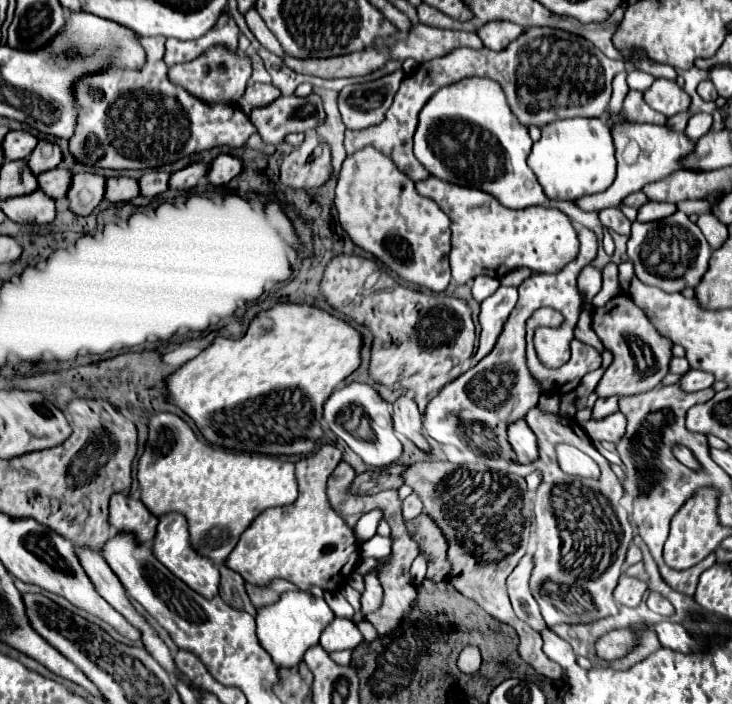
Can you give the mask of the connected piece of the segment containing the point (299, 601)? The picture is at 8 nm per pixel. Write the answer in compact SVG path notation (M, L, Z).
M290 590L290 592L284 592L278 602L258 608L256 636L258 636L260 646L272 656L272 662L278 668L294 668L304 660L306 650L318 644L322 630L332 620L334 620L334 612L330 610L324 598L318 598L310 592Z

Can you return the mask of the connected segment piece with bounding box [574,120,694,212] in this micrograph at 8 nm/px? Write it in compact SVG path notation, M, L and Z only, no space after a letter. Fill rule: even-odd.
M618 120L610 126L610 134L612 134L614 148L616 148L618 172L616 172L614 182L608 186L608 190L574 200L574 204L578 208L582 208L584 212L600 212L602 208L620 206L620 202L628 194L638 192L652 180L662 180L662 178L670 176L674 170L680 170L682 168L680 158L684 158L694 148L694 142L690 142L682 132L670 132L666 126Z

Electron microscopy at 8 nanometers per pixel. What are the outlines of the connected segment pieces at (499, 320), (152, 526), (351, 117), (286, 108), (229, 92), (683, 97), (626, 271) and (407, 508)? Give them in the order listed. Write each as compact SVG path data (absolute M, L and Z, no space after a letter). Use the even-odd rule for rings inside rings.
M500 286L490 298L486 298L482 302L482 310L478 316L480 322L480 344L476 354L470 360L470 366L478 364L486 354L490 354L490 350L494 348L498 334L502 332L502 326L506 322L506 318L510 316L512 308L516 306L518 300L518 292L514 286Z
M118 494L110 498L108 524L118 534L132 534L136 544L146 544L154 538L158 520L140 500L132 500L128 494Z
M398 70L380 80L346 86L338 96L338 110L344 126L348 130L364 130L382 122L402 78L404 72Z
M316 94L306 98L280 96L266 108L256 108L250 114L252 124L266 144L284 142L290 132L312 132L326 122L326 112Z
M214 46L192 62L170 66L168 80L172 84L182 86L186 92L200 98L206 104L218 104L218 102L234 104L238 100L238 96L242 96L250 74L252 74L252 68L250 68L250 58L246 54L230 52L224 46Z
M658 78L654 84L644 92L644 98L650 108L664 116L676 116L690 108L690 96L672 80Z
M632 262L620 264L620 290L622 290L622 292L628 292L628 282L630 282L632 276L634 276L634 266L632 266Z
M410 494L404 502L402 502L402 516L404 520L412 520L422 512L422 502L418 502L416 494Z

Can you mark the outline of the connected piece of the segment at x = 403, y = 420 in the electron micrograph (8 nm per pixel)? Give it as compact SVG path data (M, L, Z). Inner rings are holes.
M402 396L394 402L394 428L396 432L404 434L416 448L420 448L422 452L430 454L432 446L428 444L428 440L422 434L422 414L418 412L418 406L414 404L414 400Z

